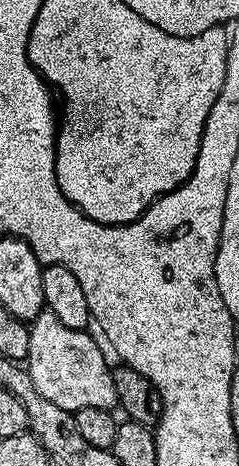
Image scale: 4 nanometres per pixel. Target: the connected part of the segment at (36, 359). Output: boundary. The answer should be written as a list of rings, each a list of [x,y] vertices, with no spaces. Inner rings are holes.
[[[46,310],[36,320],[30,321],[29,327],[29,354],[25,367],[41,398],[49,398],[49,402],[72,414],[85,407],[111,410],[118,405],[117,390],[113,390],[111,377],[112,365],[107,364],[99,349],[100,341],[95,341],[90,331],[69,330],[69,326],[64,326]]]

